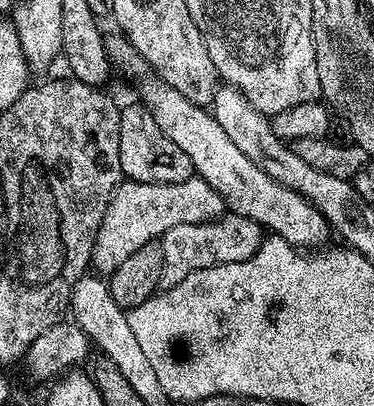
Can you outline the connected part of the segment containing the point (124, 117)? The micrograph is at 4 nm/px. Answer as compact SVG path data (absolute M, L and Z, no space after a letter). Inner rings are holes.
M134 103L124 107L119 114L119 153L124 177L137 182L168 184L185 182L195 175L189 154L185 154L185 150L181 150L181 146L177 146L177 142L171 141L166 134L161 134L161 126L153 122L153 114L149 114L142 103Z

